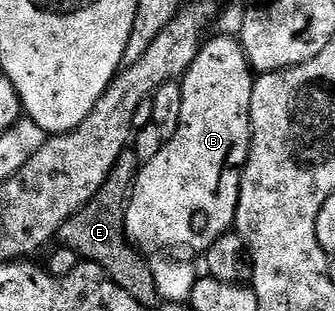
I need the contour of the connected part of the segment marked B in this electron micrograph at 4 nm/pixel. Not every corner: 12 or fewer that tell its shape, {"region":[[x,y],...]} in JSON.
{"region":[[205,40],[178,135],[125,211],[141,250],[207,253],[235,226],[254,70]]}

